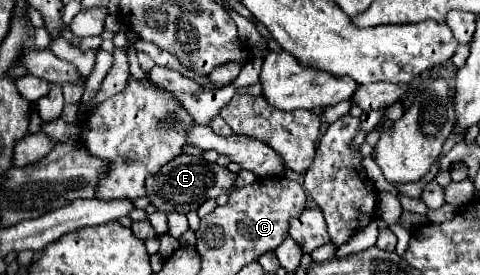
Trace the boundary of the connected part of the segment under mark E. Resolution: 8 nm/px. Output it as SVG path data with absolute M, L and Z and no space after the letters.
M179 154L177 158L167 162L167 166L163 166L159 170L159 174L149 176L145 180L145 190L147 190L145 196L155 206L157 212L171 214L175 210L175 212L189 214L189 212L197 210L205 200L217 198L219 194L229 194L233 190L235 176L237 174L229 172L227 168L217 166L215 162L205 162L205 160L199 162L199 156Z

